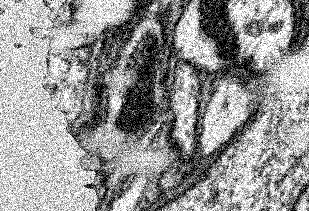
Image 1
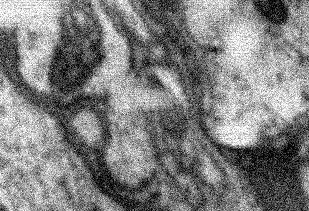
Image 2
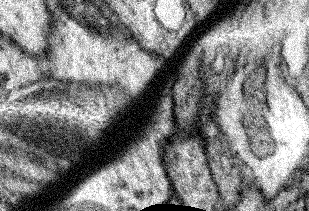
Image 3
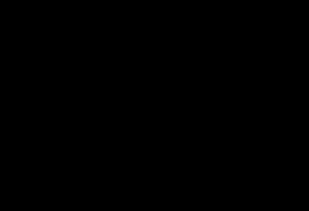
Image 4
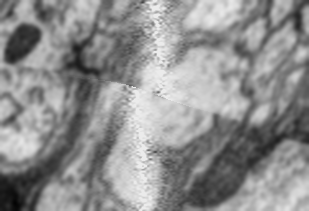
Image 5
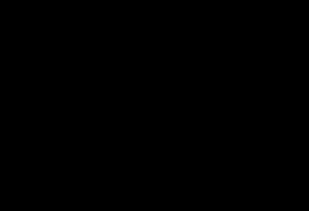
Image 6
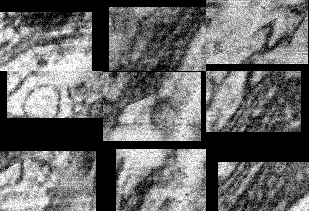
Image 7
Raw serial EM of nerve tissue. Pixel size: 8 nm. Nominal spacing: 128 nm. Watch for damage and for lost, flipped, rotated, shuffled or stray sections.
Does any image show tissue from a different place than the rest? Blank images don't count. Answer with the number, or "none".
3

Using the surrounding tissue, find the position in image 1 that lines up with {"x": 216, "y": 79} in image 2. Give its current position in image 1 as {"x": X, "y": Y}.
{"x": 78, "y": 83}

